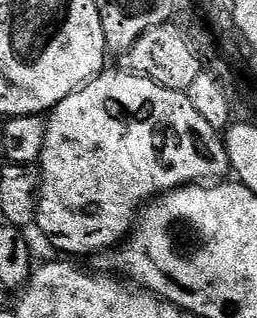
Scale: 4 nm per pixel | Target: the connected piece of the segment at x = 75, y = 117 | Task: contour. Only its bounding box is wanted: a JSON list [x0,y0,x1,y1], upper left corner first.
[34,69,230,257]

